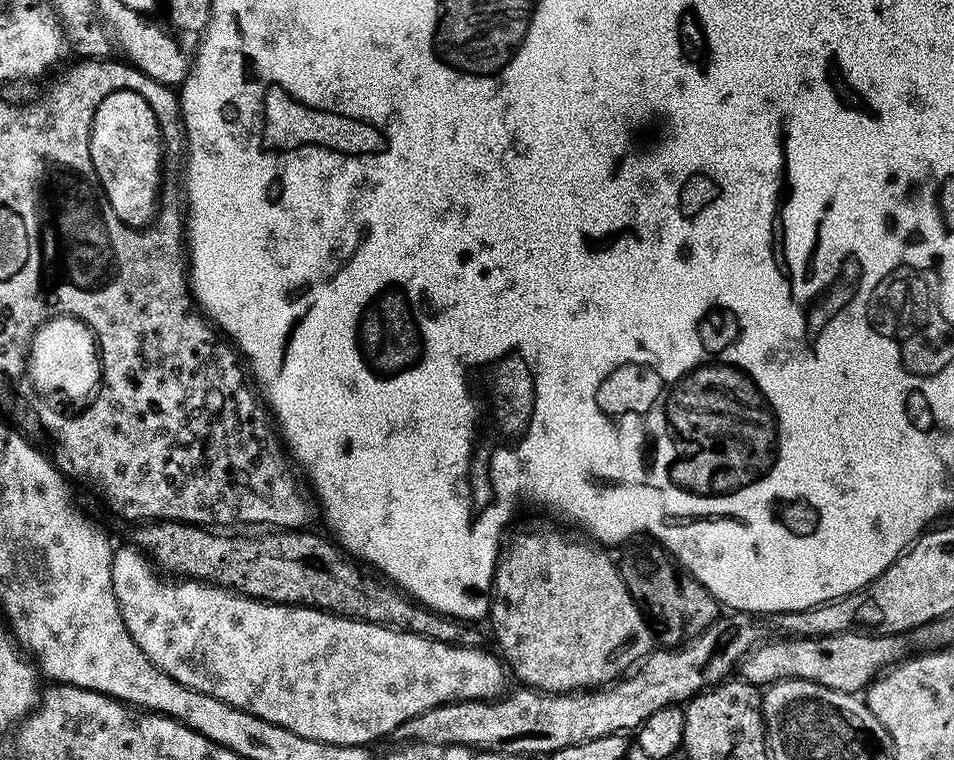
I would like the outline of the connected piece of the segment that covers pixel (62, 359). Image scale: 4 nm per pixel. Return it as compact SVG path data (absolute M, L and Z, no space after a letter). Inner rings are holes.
M70 316L52 317L37 330L32 339L29 348L27 373L35 391L41 395L60 394L68 400L87 401L99 387L101 376L99 345L96 343L95 336L81 320Z

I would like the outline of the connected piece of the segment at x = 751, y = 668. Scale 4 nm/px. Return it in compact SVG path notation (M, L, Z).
M843 632L833 636L769 640L767 644L753 648L744 657L738 672L749 684L757 686L777 684L783 680L805 680L835 692L860 694L881 672L905 655L904 639L903 635L877 636L864 632Z

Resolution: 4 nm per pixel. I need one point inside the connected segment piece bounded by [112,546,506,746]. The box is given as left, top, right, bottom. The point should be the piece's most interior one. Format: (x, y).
(328, 678)

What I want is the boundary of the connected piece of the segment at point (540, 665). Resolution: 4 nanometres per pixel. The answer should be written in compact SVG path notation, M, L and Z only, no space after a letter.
M532 528L529 532L520 532L512 541L510 541L511 539L507 541L496 566L494 595L490 600L490 621L492 620L492 632L496 635L496 644L500 647L499 655L502 657L503 663L510 669L511 675L513 672L520 679L521 685L537 690L543 689L548 694L571 694L581 690L592 690L597 686L611 685L613 682L619 681L625 674L631 673L653 651L653 629L640 605L630 594L626 582L620 576L617 561L611 560L604 553L607 551L601 545L583 535L580 536L571 536L570 533L563 532L560 528Z

